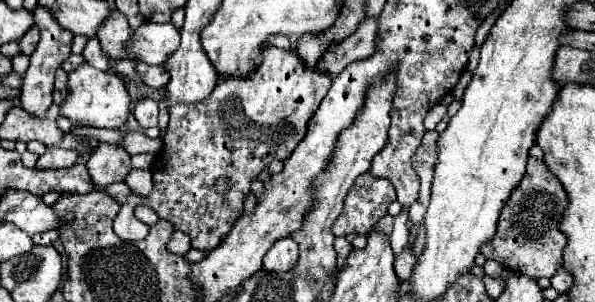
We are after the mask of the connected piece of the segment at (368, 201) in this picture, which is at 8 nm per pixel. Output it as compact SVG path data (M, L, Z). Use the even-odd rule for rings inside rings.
M368 171L356 179L348 191L344 211L334 225L334 235L370 233L374 225L386 215L388 205L396 199L392 183L382 177L372 177ZM348 211L356 211L348 215ZM350 221L350 223L348 223Z

